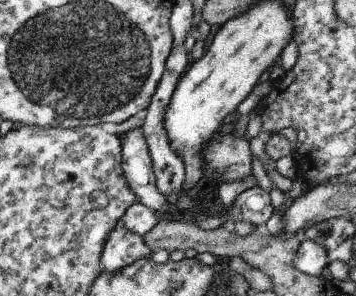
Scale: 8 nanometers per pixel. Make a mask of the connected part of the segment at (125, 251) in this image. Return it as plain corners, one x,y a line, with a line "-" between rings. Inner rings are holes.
118,223
109,231
109,235
103,243
100,267
108,273
113,273
133,261
147,259
151,256
152,254
145,247
141,236
127,231

